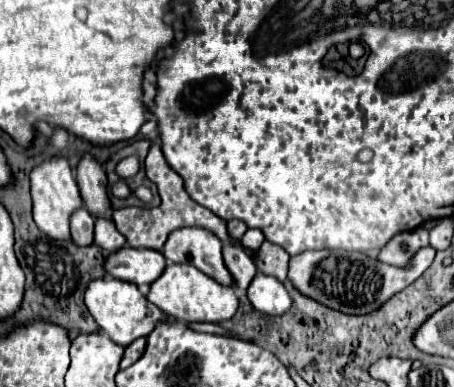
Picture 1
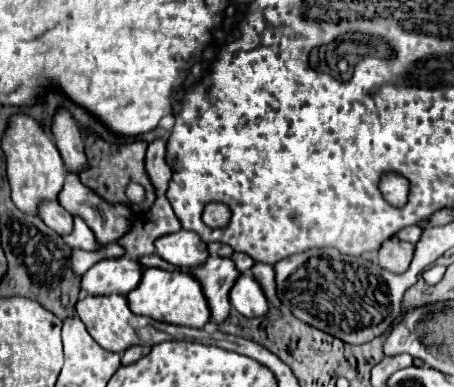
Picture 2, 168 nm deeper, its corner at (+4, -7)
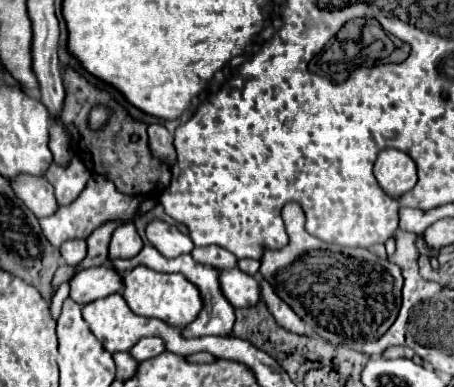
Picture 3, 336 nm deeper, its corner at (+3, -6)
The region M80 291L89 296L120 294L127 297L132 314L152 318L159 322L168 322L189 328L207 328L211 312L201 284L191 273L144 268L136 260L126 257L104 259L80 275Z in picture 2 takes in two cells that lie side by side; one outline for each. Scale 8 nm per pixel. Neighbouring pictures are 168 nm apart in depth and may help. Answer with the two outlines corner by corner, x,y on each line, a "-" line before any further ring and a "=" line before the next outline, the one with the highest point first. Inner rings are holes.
126,257
104,259
80,275
80,291
89,296
120,294
127,297
139,285
144,267
=
144,268
139,285
127,293
128,307
132,314
152,318
159,322
168,322
189,328
207,328
210,324
211,312
201,284
191,273
161,270
160,268

